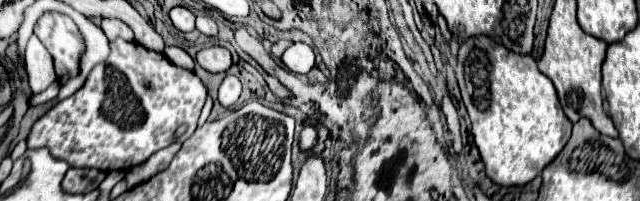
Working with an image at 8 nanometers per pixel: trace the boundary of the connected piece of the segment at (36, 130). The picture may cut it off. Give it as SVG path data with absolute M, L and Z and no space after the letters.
M114 40L110 46L110 56L90 72L86 84L74 96L54 104L54 108L50 108L32 126L28 148L48 148L54 158L60 158L76 168L98 168L112 172L130 170L132 166L146 162L154 152L174 142L174 132L182 124L188 126L184 140L192 136L206 100L206 88L202 80L192 70L178 68L164 54L150 52L136 42Z

